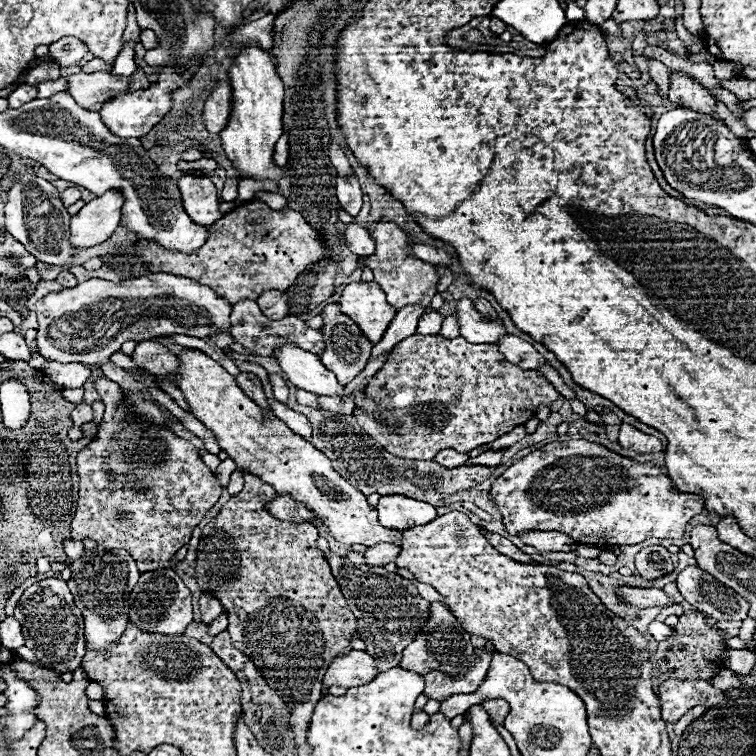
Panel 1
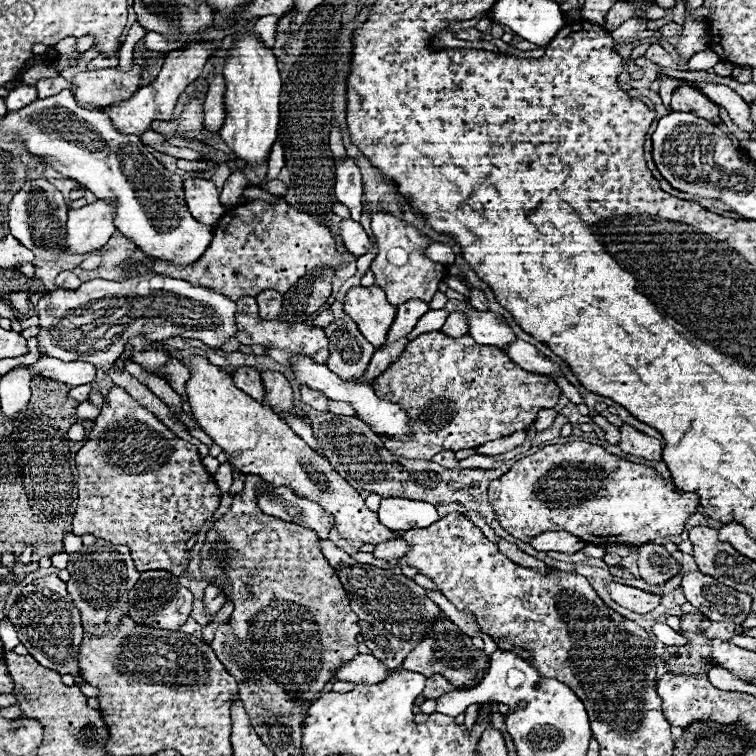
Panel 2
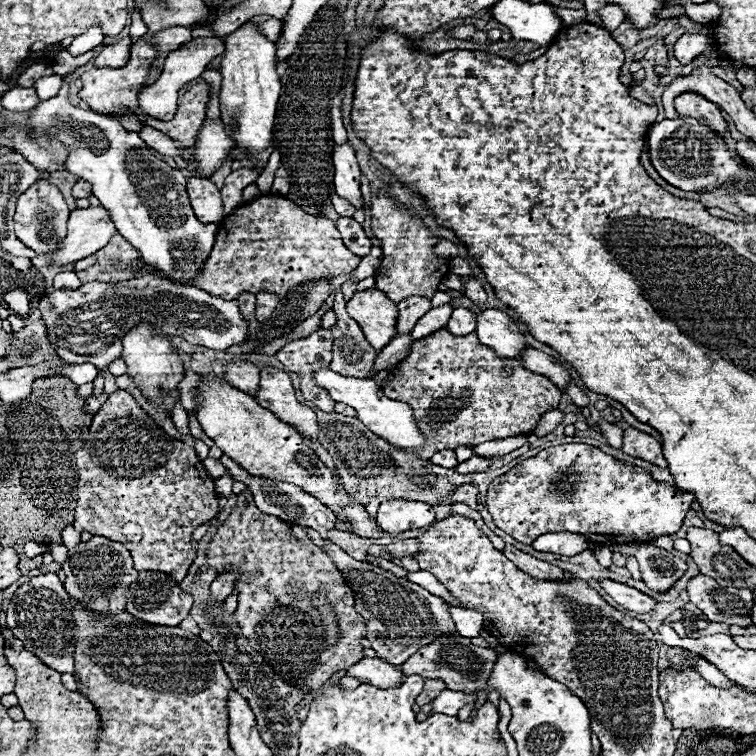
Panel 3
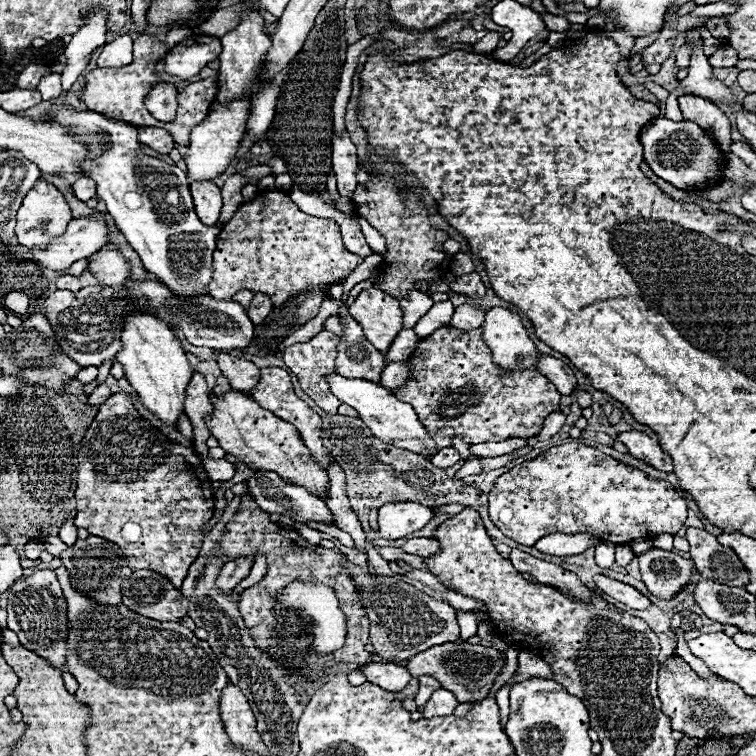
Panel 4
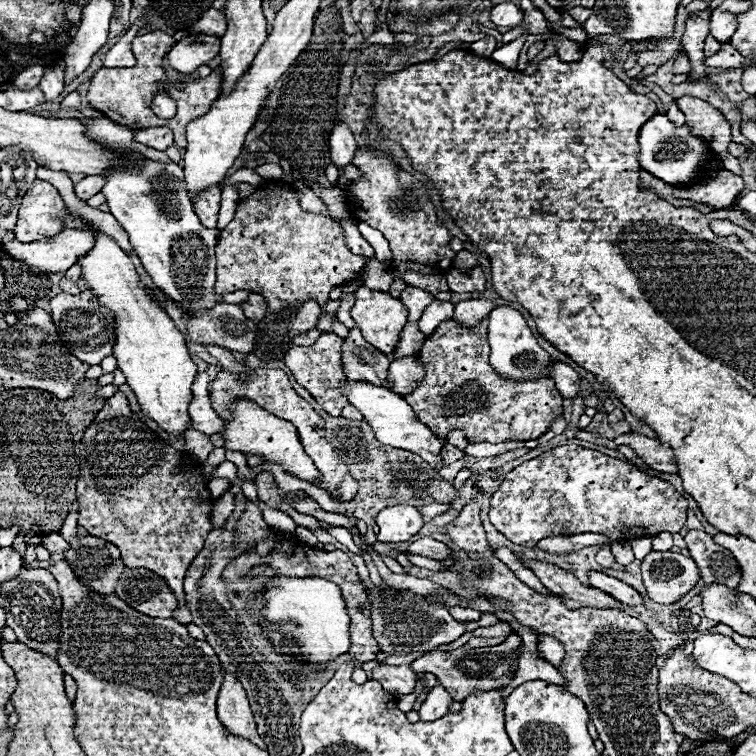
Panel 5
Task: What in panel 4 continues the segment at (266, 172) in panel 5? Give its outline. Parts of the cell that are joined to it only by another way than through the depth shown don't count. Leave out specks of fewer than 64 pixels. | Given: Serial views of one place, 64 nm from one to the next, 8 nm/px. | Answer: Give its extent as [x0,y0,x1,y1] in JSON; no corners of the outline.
[218,166,274,226]

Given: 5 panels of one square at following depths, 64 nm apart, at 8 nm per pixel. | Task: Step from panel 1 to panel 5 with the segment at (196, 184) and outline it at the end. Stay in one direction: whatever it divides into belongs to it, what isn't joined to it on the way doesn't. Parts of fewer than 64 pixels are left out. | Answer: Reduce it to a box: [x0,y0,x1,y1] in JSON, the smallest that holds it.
[194,186,220,228]

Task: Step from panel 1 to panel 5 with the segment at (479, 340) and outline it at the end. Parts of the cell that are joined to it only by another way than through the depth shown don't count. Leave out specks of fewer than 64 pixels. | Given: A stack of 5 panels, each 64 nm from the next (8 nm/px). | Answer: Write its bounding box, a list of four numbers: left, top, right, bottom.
[488,306,554,380]

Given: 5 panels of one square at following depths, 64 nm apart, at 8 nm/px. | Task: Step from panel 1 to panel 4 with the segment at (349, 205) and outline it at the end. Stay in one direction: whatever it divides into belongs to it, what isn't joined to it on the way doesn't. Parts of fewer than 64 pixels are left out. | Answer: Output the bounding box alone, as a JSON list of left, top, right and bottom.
[332,132,358,198]

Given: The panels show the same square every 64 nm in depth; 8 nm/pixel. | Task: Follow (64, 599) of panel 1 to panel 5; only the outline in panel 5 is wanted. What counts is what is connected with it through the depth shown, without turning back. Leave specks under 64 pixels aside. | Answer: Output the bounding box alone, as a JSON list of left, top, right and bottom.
[2,568,62,658]

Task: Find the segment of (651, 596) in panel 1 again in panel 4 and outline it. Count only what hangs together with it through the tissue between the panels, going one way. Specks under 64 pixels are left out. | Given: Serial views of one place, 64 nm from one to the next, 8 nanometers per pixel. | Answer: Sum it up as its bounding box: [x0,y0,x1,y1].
[594,574,652,610]

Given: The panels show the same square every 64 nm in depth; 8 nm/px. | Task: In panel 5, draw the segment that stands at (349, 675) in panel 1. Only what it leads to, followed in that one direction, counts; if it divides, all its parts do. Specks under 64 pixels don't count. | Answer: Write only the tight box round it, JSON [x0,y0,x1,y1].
[372,664,416,694]

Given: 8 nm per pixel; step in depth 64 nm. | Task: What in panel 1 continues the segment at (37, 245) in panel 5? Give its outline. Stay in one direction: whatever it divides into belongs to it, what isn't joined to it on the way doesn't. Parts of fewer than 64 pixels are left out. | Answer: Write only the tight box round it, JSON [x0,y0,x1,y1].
[70,190,124,248]

